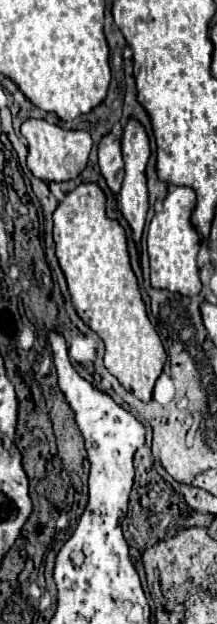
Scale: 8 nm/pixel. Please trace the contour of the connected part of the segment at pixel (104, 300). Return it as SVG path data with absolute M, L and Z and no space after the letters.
M81 183L67 193L55 209L53 221L57 259L77 315L103 339L107 371L125 389L131 389L139 401L149 403L167 355L141 301L137 279L129 265L123 227L107 219L105 195L97 183Z

